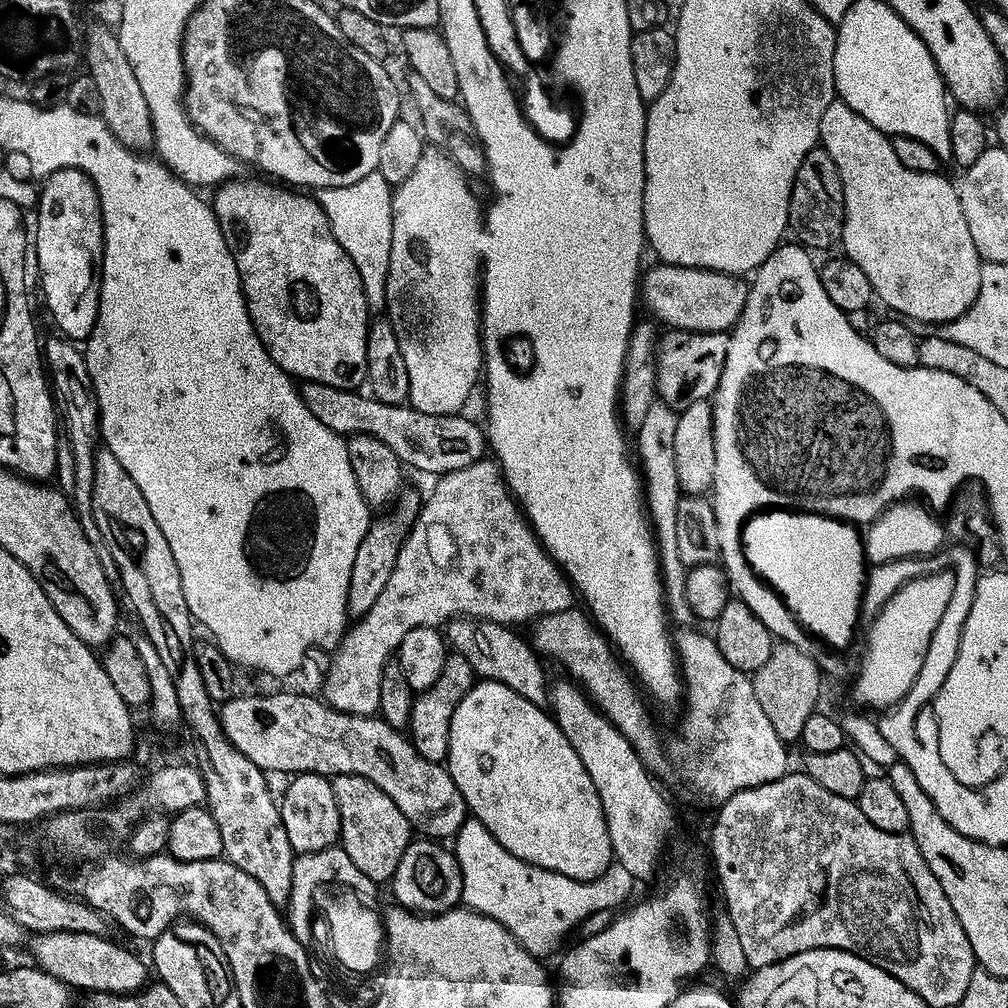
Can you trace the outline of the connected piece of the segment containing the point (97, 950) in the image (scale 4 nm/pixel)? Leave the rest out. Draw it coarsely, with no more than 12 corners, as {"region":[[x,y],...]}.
{"region":[[94,933],[35,935],[33,963],[82,992],[131,995],[150,970]]}

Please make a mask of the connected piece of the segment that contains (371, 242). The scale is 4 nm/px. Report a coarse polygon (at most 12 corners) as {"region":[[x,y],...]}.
{"region":[[379,170],[322,188],[334,238],[383,309],[392,194]]}

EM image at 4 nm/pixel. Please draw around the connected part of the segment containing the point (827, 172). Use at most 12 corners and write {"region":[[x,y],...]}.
{"region":[[822,146],[798,166],[788,228],[809,250],[844,234],[838,166]]}

